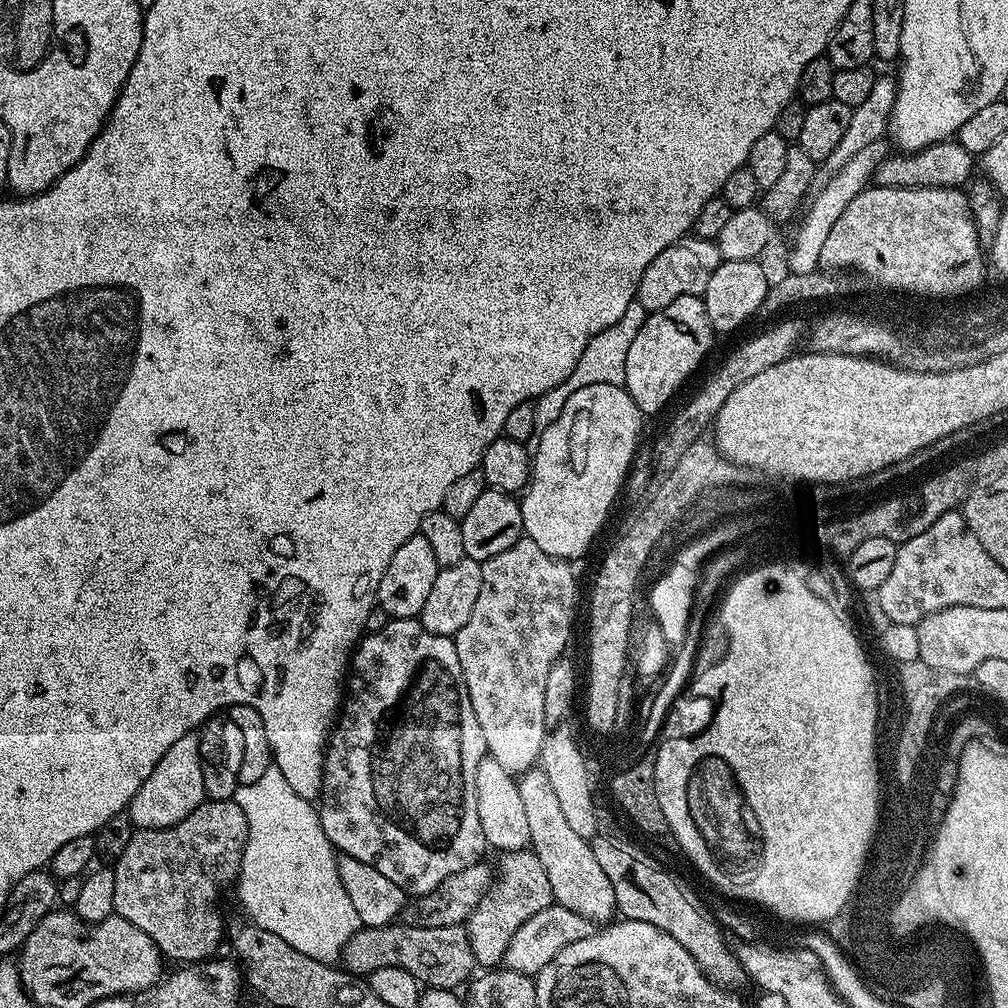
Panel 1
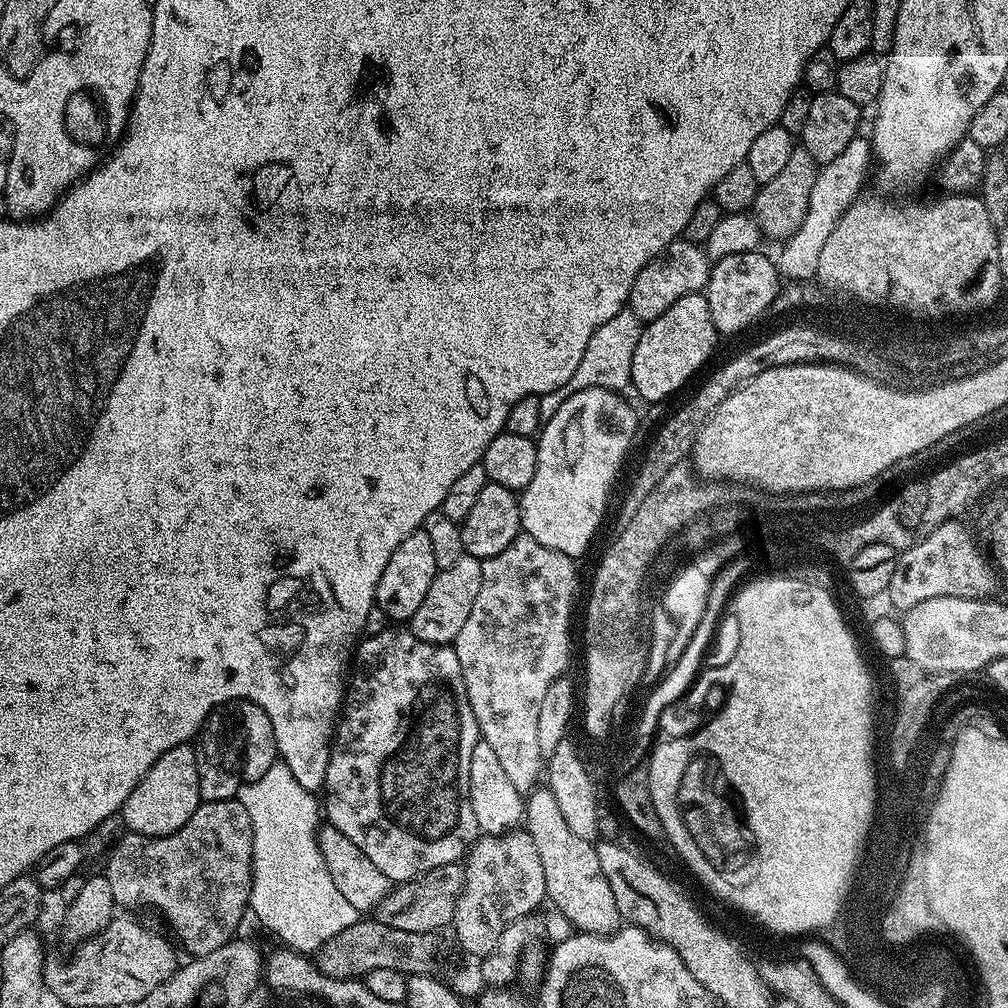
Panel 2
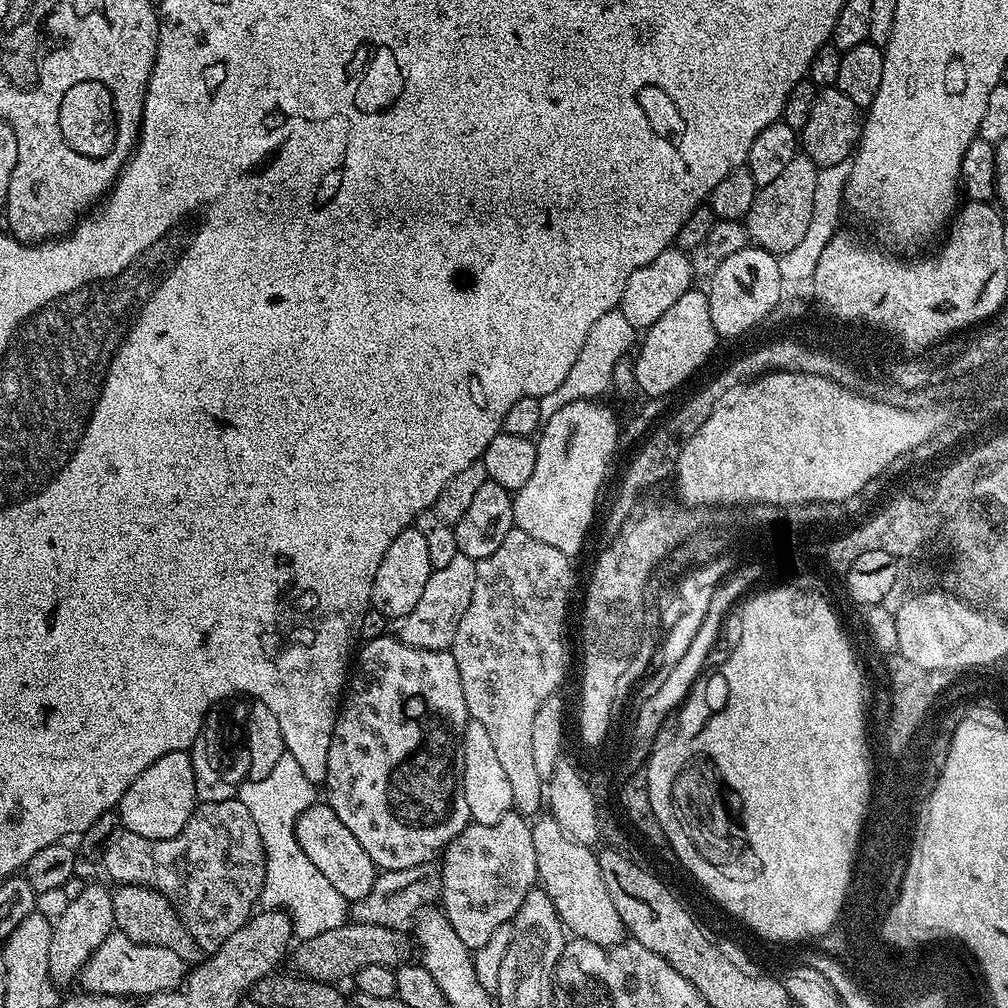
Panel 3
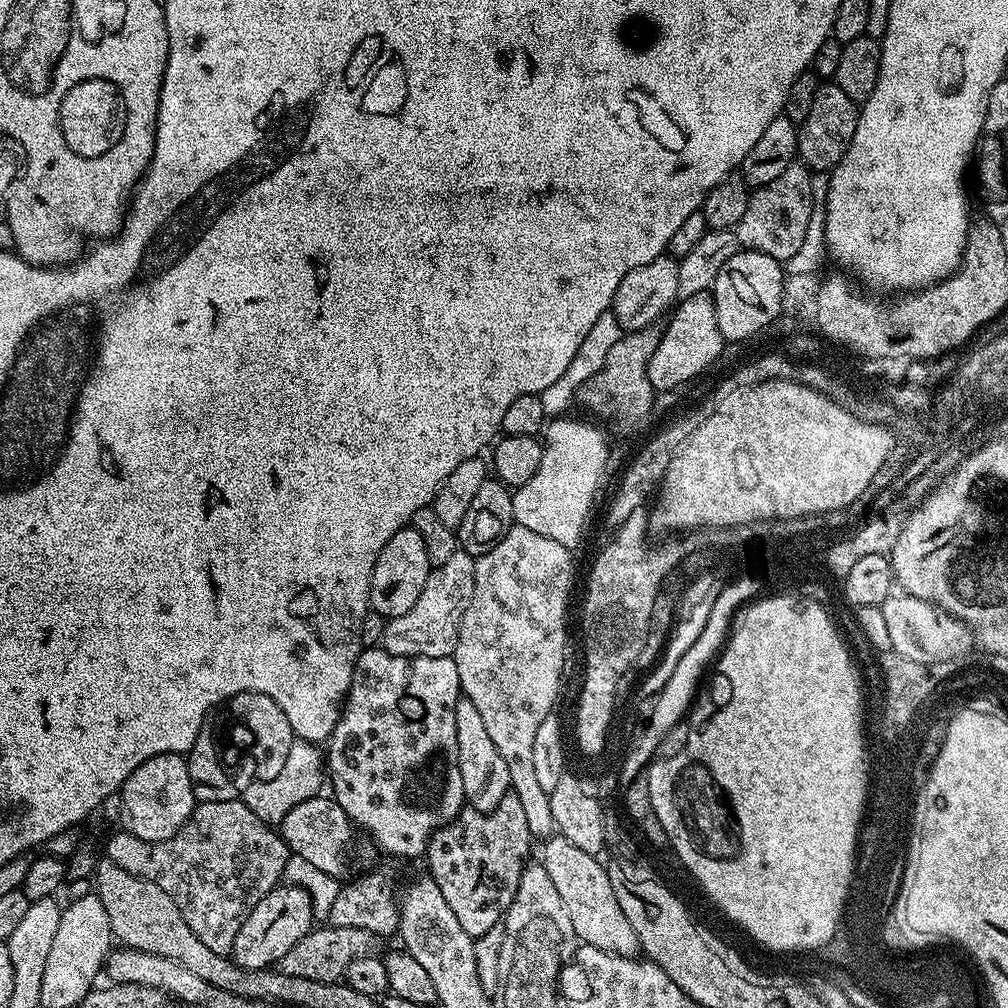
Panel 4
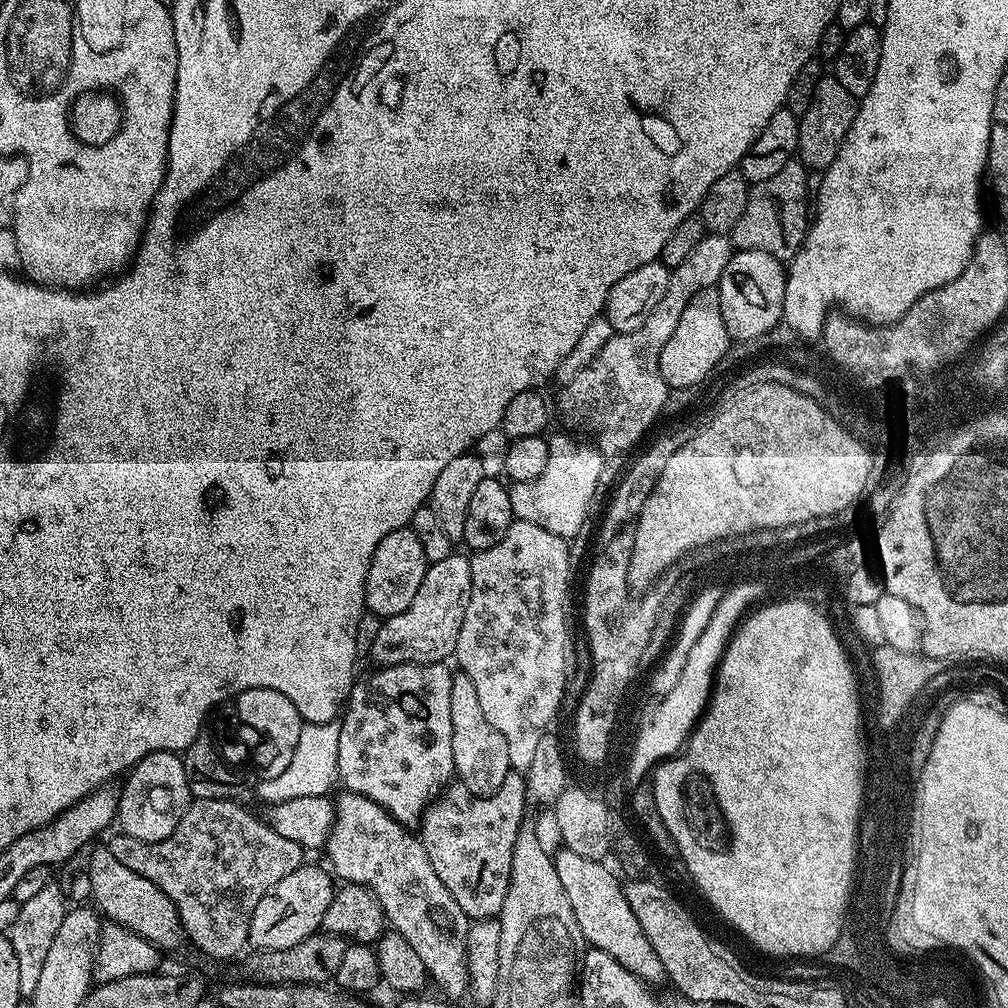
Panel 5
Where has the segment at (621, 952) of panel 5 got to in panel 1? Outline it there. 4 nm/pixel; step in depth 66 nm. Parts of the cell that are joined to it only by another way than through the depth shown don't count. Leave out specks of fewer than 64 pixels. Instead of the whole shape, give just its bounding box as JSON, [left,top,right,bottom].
[516,766,617,926]

